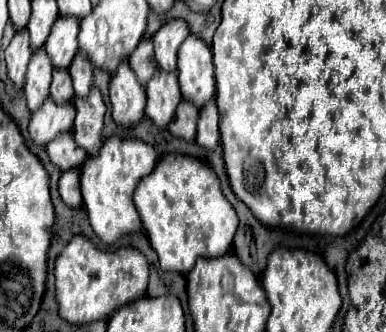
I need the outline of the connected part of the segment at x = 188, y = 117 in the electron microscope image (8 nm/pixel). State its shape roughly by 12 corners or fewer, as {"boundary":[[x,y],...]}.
{"boundary":[[182,98],[168,130],[194,140],[198,108]]}

